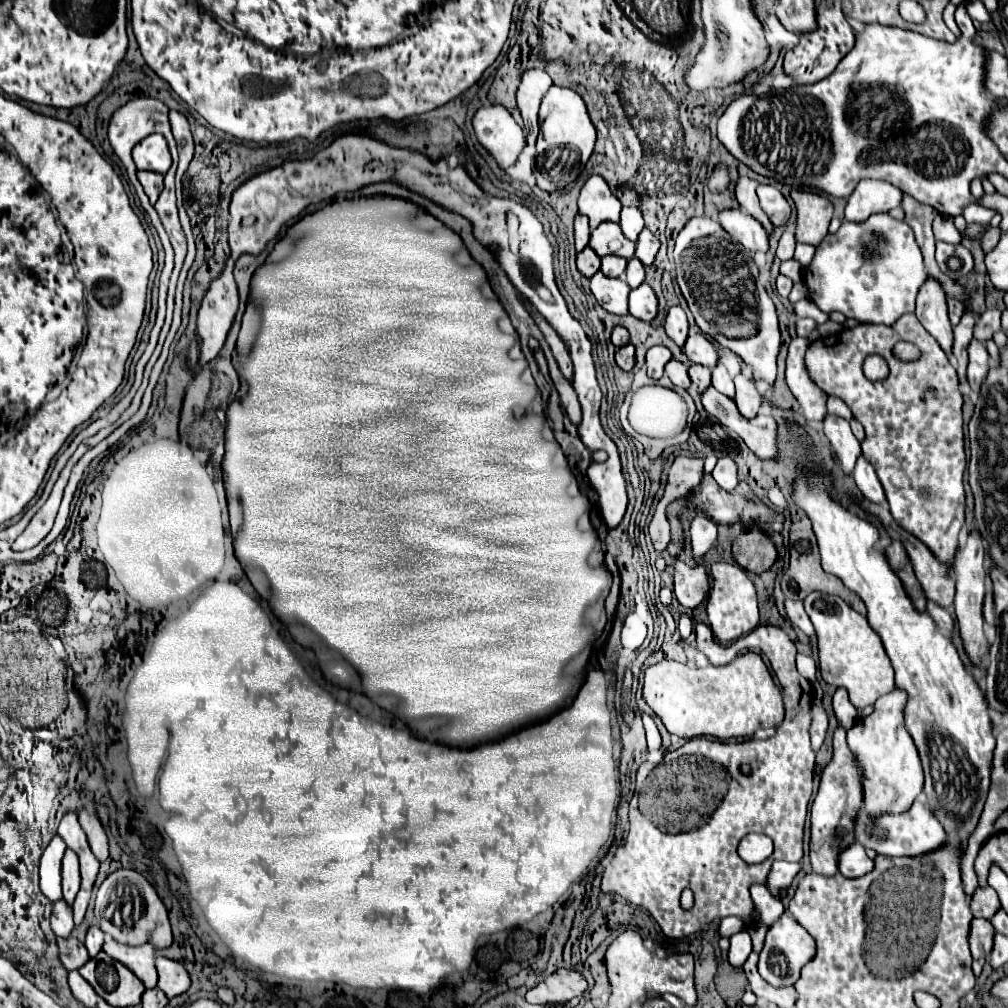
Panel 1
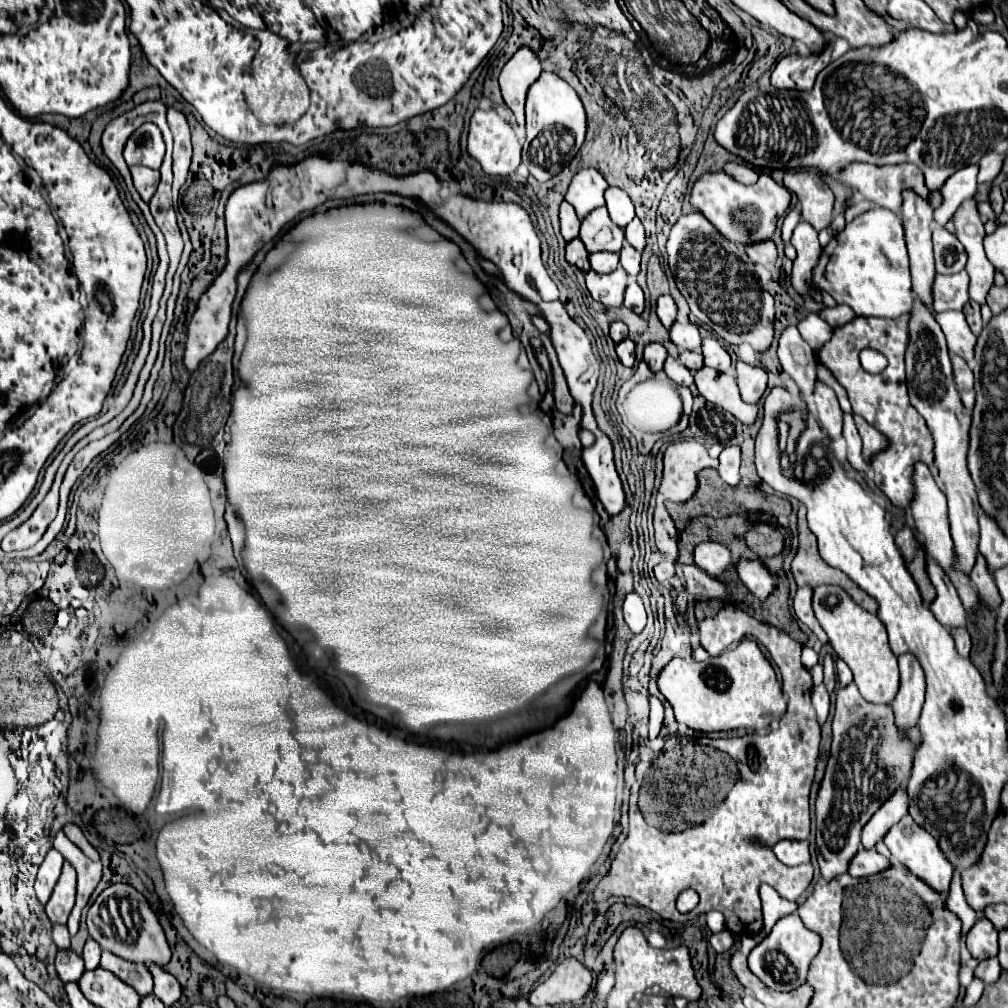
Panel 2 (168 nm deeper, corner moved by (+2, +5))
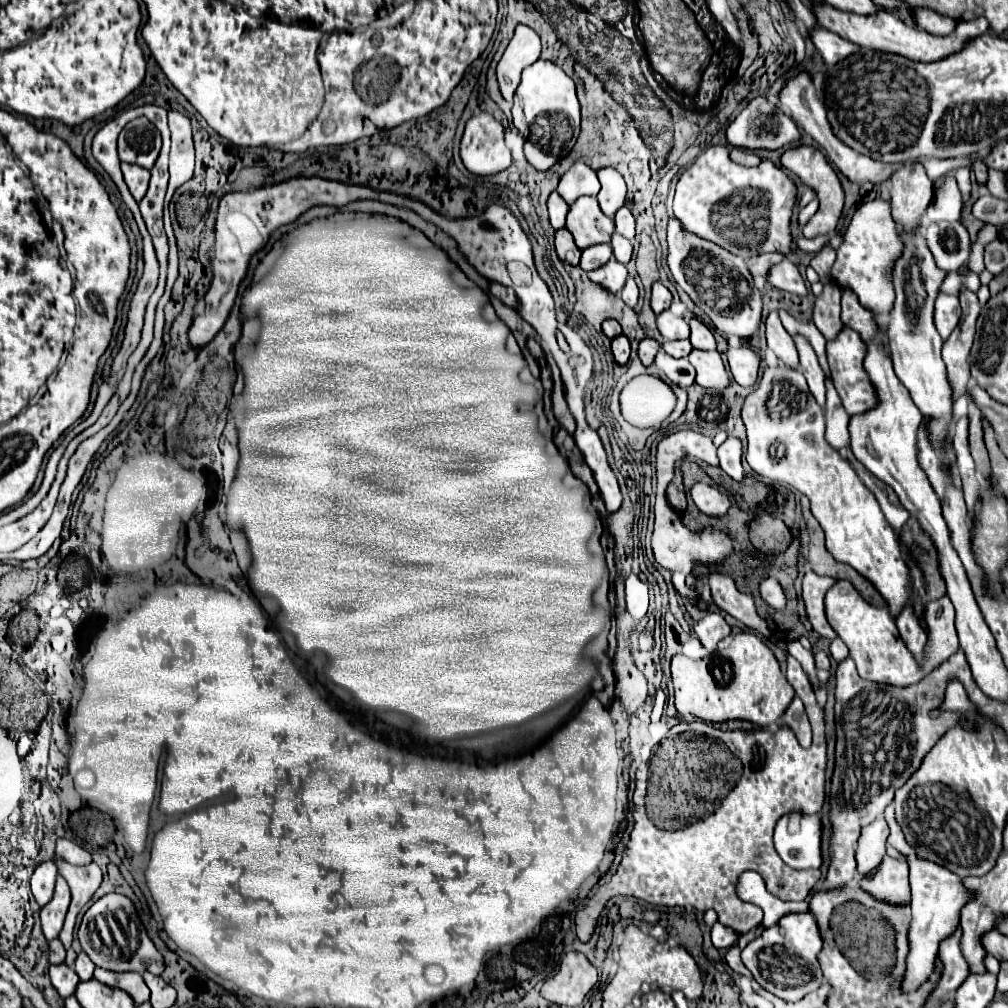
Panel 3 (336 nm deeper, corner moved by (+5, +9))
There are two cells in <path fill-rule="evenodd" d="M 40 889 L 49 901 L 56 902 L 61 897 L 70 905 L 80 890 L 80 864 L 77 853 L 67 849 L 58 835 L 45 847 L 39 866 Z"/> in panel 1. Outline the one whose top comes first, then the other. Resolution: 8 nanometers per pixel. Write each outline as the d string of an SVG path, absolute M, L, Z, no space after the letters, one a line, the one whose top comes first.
M54 835L40 859L40 889L51 903L62 897L62 859L66 849L63 839Z
M66 849L62 859L62 897L73 904L80 890L80 864L77 853L74 850Z

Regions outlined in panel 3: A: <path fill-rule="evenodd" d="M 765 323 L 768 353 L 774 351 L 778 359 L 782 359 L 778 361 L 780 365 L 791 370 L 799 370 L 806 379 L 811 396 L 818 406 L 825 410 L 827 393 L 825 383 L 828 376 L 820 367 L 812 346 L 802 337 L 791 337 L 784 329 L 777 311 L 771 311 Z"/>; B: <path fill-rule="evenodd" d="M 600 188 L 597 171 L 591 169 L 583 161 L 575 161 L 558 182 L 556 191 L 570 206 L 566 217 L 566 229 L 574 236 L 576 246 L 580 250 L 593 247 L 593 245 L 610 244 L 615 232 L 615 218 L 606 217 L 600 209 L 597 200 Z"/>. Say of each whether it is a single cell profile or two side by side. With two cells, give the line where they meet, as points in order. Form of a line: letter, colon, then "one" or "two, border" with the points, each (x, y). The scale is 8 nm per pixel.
A: two, border (793, 337), (792, 340), (798, 353), (799, 369)
B: two, border (596, 198), (582, 195), (568, 205)

